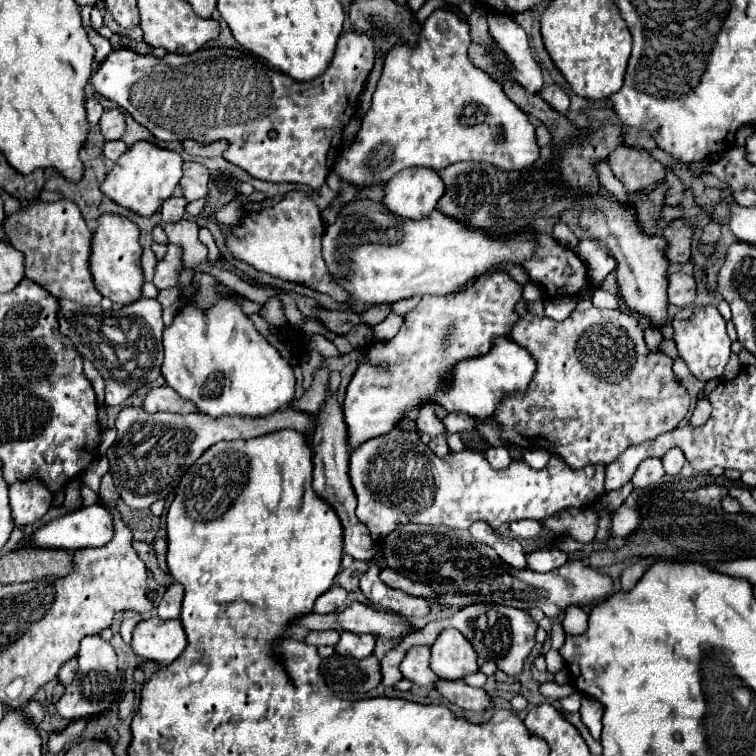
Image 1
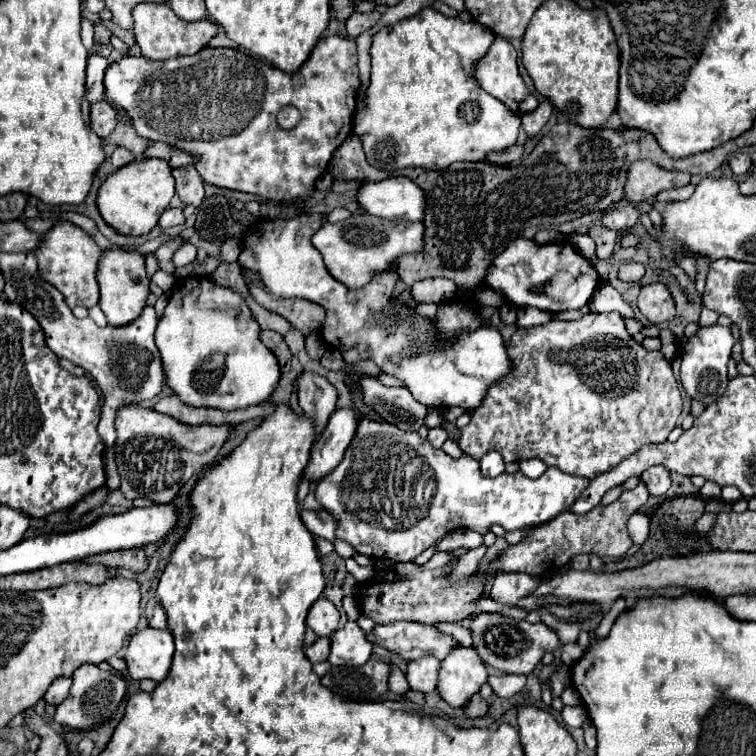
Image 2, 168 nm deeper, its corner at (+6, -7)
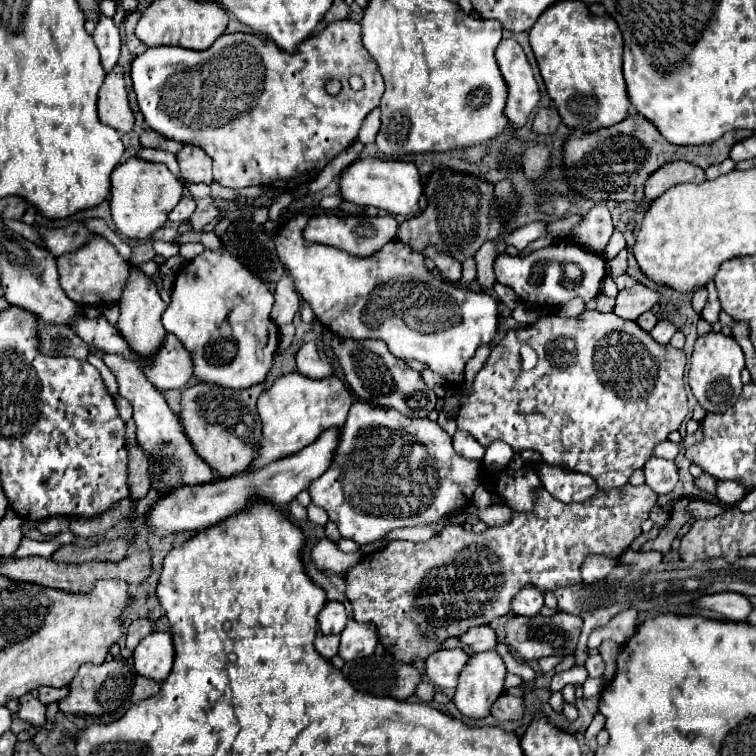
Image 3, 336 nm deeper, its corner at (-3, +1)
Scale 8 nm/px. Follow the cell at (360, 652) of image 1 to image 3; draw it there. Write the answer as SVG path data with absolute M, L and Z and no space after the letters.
M350 622L350 624L346 624L346 628L344 628L344 632L340 636L342 636L342 642L340 642L340 652L338 654L344 660L370 656L374 652L376 644L378 644L374 624Z

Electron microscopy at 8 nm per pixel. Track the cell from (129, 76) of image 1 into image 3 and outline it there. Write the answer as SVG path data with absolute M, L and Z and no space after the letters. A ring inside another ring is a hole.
M356 20L328 24L322 32L304 40L294 54L284 52L268 38L244 32L222 34L214 46L202 52L180 46L146 48L132 62L132 82L146 124L166 138L206 150L214 160L214 180L234 190L246 186L298 188L310 184L336 154L358 138L364 118L378 106L384 92L378 64L364 48ZM354 74L364 78L364 88L358 92L348 84L348 78ZM330 78L342 82L338 96L330 96L324 88Z

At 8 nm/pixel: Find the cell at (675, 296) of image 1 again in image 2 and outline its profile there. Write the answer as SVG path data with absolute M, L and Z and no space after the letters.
M653 282L641 288L639 310L651 324L663 324L675 316L675 300L663 282Z

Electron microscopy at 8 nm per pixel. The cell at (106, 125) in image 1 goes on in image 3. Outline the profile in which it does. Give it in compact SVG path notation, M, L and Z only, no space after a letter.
M120 64L106 74L104 84L98 92L98 116L104 124L124 132L130 132L134 126L134 114L128 104L128 90L124 82L124 70Z

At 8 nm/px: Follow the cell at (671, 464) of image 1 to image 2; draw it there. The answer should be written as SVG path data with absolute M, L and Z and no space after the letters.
M651 466L641 474L641 480L647 484L649 494L663 496L671 486L671 472L667 472L663 466Z

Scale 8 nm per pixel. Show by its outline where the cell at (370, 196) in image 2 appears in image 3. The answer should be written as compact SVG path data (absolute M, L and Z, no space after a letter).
M364 158L352 162L342 172L340 194L344 200L360 206L374 206L390 214L414 216L420 212L418 198L422 196L422 182L420 182L418 168L412 162L394 160L394 158Z

